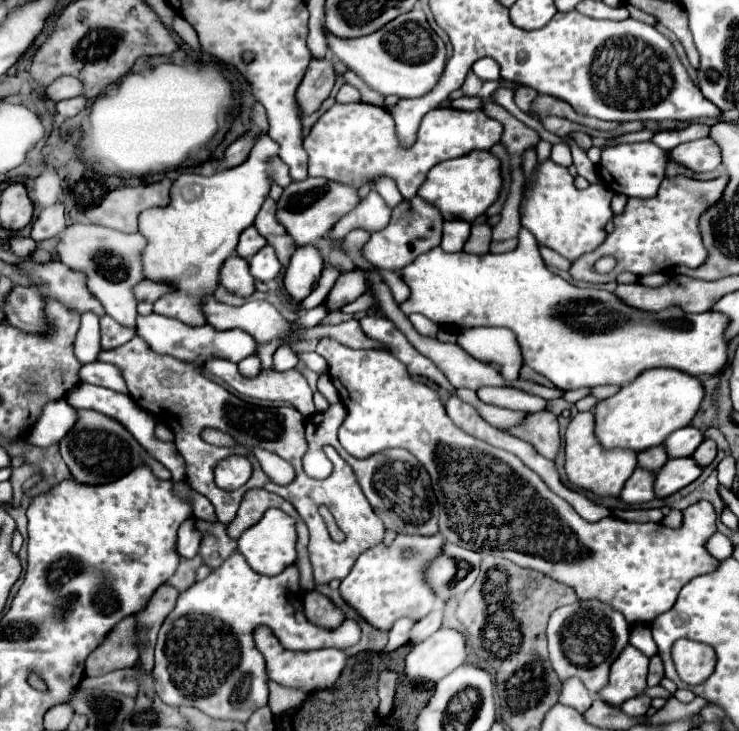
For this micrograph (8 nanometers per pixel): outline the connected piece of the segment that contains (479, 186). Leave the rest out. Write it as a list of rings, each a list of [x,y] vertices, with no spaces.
[[[470,152],[466,156],[440,162],[430,172],[426,182],[418,188],[418,196],[434,204],[444,220],[474,222],[498,198],[502,186],[500,162],[490,152]]]

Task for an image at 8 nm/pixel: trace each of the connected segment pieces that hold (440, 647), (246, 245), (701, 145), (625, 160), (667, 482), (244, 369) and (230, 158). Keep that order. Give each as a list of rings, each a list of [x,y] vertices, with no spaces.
[[[440,628],[428,640],[414,646],[404,658],[404,676],[408,680],[438,682],[466,658],[464,636],[456,630]]]
[[[254,226],[246,228],[242,234],[240,234],[240,242],[236,246],[236,254],[242,256],[242,258],[250,258],[254,256],[262,246],[266,246],[266,240],[256,232]]]
[[[714,140],[684,142],[684,144],[668,150],[668,158],[680,166],[686,166],[688,170],[692,170],[696,174],[712,172],[722,162]]]
[[[638,142],[602,150],[598,172],[602,182],[616,194],[624,194],[628,198],[652,198],[656,196],[658,186],[664,180],[664,166],[666,166],[666,152],[662,148],[658,148],[652,142]]]
[[[682,458],[682,460],[668,460],[654,478],[654,492],[656,498],[666,498],[680,488],[688,486],[700,476],[702,468],[692,460],[692,458]]]
[[[250,358],[250,360],[238,362],[238,370],[246,378],[256,378],[260,374],[261,365],[258,364],[258,358]]]
[[[246,132],[242,138],[238,138],[234,144],[230,144],[224,152],[224,158],[222,158],[224,168],[240,166],[248,158],[248,154],[252,150],[252,144],[254,144],[254,134],[252,132]]]

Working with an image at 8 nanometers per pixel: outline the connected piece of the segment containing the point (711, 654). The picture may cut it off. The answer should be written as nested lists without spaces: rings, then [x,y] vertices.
[[[688,640],[674,644],[672,658],[680,678],[686,680],[686,684],[702,684],[716,666],[716,652],[708,644],[692,644]]]

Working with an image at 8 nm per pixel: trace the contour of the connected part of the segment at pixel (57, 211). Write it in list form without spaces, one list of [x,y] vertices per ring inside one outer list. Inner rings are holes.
[[[62,204],[48,206],[48,208],[44,208],[40,212],[38,220],[32,226],[32,240],[40,242],[40,240],[46,240],[46,238],[54,238],[64,228],[66,228],[66,222],[64,222],[64,206]]]

